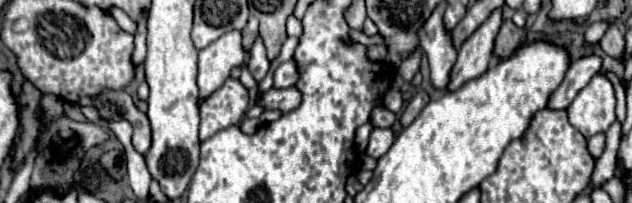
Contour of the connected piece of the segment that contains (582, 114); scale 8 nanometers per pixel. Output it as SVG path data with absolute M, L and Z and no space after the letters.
M596 74L568 106L568 118L576 130L590 138L608 130L608 126L616 120L614 108L616 96L612 82L606 76Z

